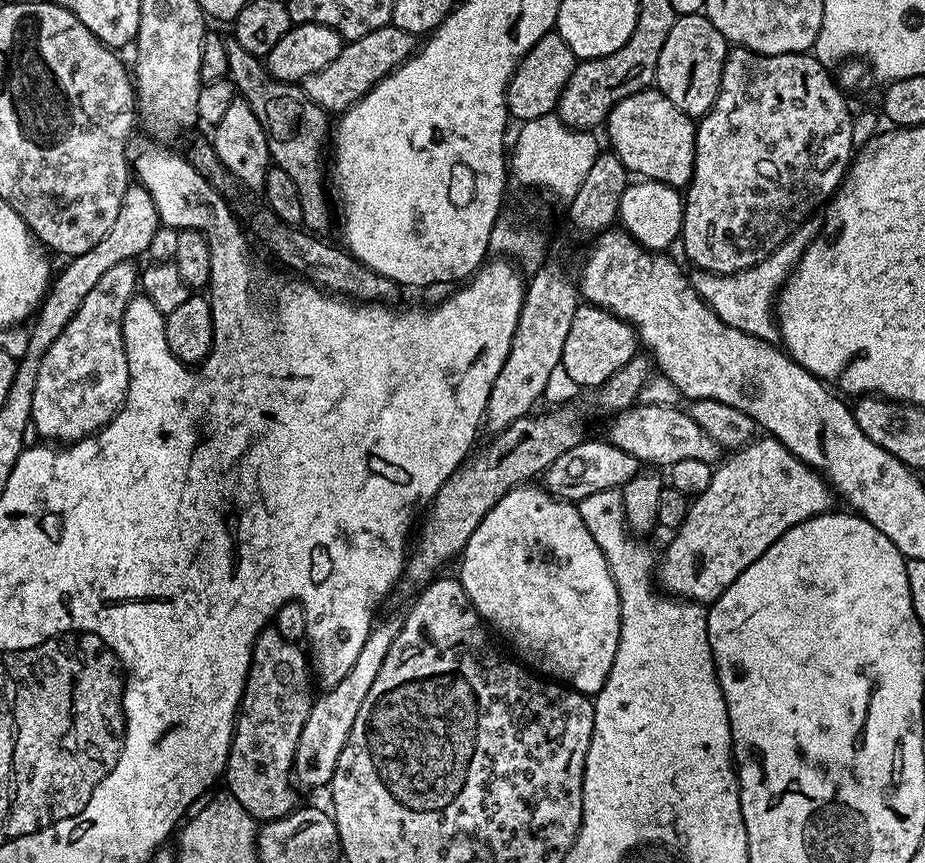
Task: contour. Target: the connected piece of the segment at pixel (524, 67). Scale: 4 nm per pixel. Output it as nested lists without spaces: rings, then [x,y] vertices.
[[[547,32],[522,58],[508,83],[508,115],[513,121],[523,122],[553,115],[559,109],[560,95],[570,82],[578,61],[575,54],[566,46],[559,32]]]

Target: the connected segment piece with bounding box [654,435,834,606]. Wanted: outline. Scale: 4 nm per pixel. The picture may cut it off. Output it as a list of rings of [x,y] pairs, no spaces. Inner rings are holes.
[[[765,435],[764,440],[760,439],[753,439],[752,443],[735,449],[728,461],[725,459],[717,463],[712,481],[701,490],[697,500],[695,497],[689,503],[686,522],[675,529],[673,536],[676,537],[669,542],[664,557],[659,557],[654,573],[659,587],[667,595],[711,605],[751,564],[758,562],[758,558],[762,558],[762,554],[766,554],[766,550],[770,550],[770,546],[774,546],[774,542],[778,542],[786,530],[820,516],[833,507],[833,489],[821,473],[803,464],[790,450],[786,450],[786,446],[782,446],[780,440],[770,435]]]

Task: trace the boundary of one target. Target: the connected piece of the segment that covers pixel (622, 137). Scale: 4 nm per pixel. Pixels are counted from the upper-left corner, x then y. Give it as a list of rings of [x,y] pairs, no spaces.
[[[655,87],[642,90],[638,94],[630,94],[630,98],[622,98],[614,110],[610,110],[606,121],[608,140],[611,151],[624,163],[629,173],[646,180],[656,180],[660,184],[668,184],[677,190],[687,189],[692,181],[694,158],[696,157],[696,124],[693,117],[688,116],[670,98],[666,98]]]

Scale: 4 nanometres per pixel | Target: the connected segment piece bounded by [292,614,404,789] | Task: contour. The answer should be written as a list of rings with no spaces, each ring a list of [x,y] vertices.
[[[392,616],[375,625],[371,634],[362,645],[358,659],[350,671],[331,685],[329,692],[315,697],[312,709],[306,718],[306,726],[302,726],[302,734],[298,738],[296,757],[292,760],[294,780],[301,789],[320,788],[331,785],[332,775],[338,766],[338,758],[346,746],[346,738],[350,738],[350,726],[354,726],[354,718],[358,718],[358,709],[370,694],[370,686],[374,686],[374,678],[378,678],[378,670],[382,670],[382,662],[386,662],[386,654],[390,654],[390,646],[394,646],[394,638],[404,625],[404,616]]]

